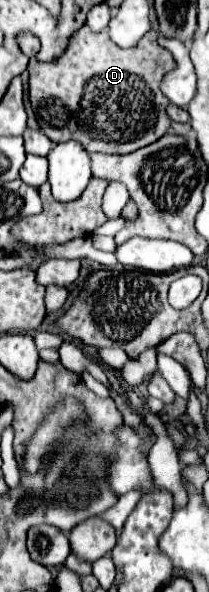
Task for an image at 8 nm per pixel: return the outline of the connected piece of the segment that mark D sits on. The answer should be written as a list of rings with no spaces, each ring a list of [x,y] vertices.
[[[86,25],[70,37],[70,45],[66,47],[66,53],[62,57],[40,63],[36,59],[30,59],[28,71],[30,71],[30,103],[34,109],[34,115],[38,119],[38,125],[46,137],[50,137],[54,143],[64,141],[78,141],[82,147],[92,153],[132,153],[140,147],[146,147],[154,141],[158,141],[164,133],[168,133],[172,121],[166,115],[168,99],[160,91],[162,77],[174,69],[174,57],[168,49],[160,47],[156,43],[156,31],[150,29],[136,47],[122,49],[116,43],[112,43],[106,35],[106,31],[92,33]]]

